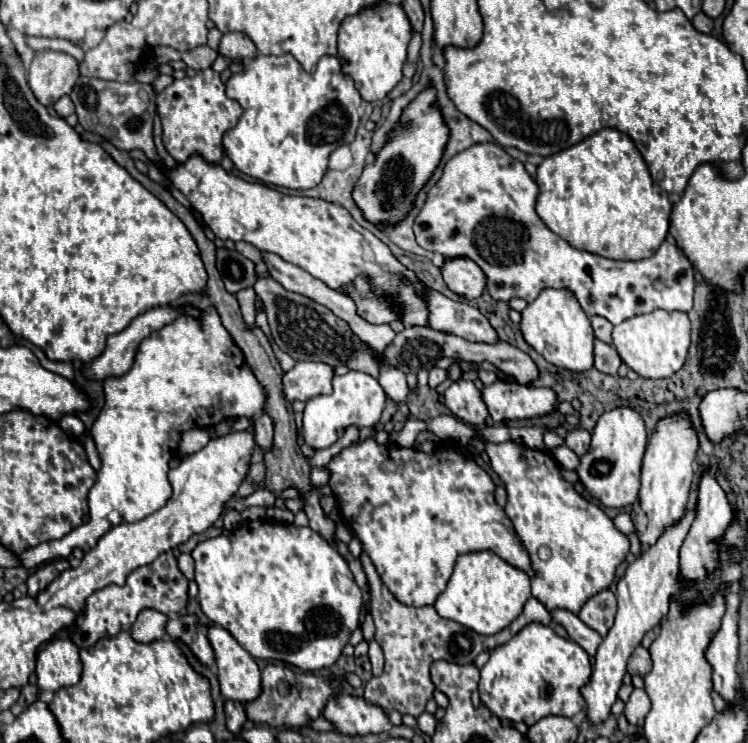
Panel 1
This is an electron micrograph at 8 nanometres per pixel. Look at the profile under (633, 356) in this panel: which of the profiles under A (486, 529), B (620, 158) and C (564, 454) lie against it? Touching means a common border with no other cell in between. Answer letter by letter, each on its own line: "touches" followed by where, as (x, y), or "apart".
A: apart
B: apart
C: apart

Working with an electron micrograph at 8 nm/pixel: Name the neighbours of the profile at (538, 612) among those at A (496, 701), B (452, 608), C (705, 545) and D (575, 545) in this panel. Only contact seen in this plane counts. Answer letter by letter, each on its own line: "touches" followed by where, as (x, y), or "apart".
A: touches (530, 623)
B: touches (520, 613)
C: apart
D: touches (541, 602)

